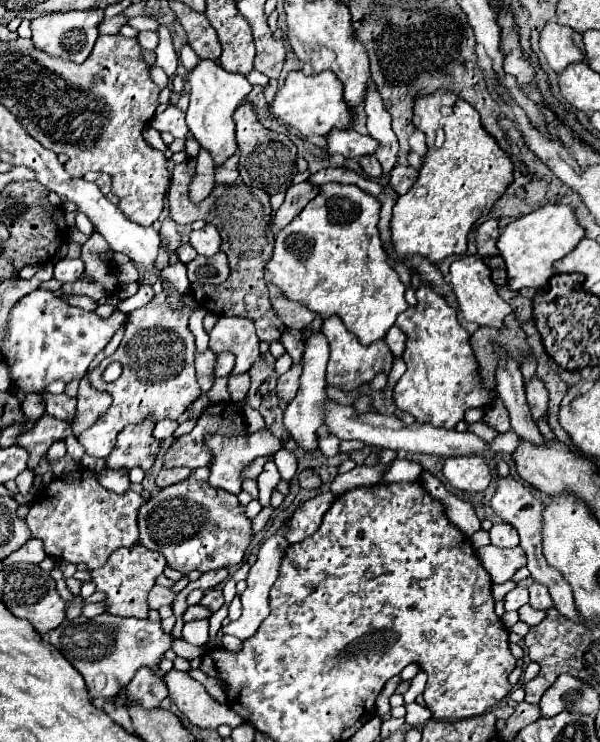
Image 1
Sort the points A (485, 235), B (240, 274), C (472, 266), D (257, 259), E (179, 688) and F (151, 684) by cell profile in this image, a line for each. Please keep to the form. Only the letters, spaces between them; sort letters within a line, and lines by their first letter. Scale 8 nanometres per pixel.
A
B D
C
E
F

